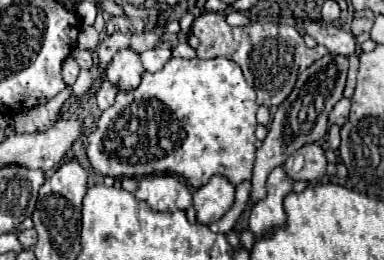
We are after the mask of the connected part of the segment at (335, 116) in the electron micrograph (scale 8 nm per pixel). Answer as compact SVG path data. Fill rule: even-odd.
M340 99L330 113L330 123L336 123L342 127L348 119L348 113L350 113L350 99Z

